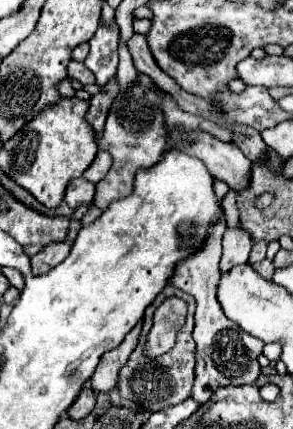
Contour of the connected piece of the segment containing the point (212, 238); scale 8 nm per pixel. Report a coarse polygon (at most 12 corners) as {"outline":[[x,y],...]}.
{"outline":[[224,214],[172,284],[196,300],[196,378],[206,404],[220,386],[260,376],[264,342],[216,300]]}

